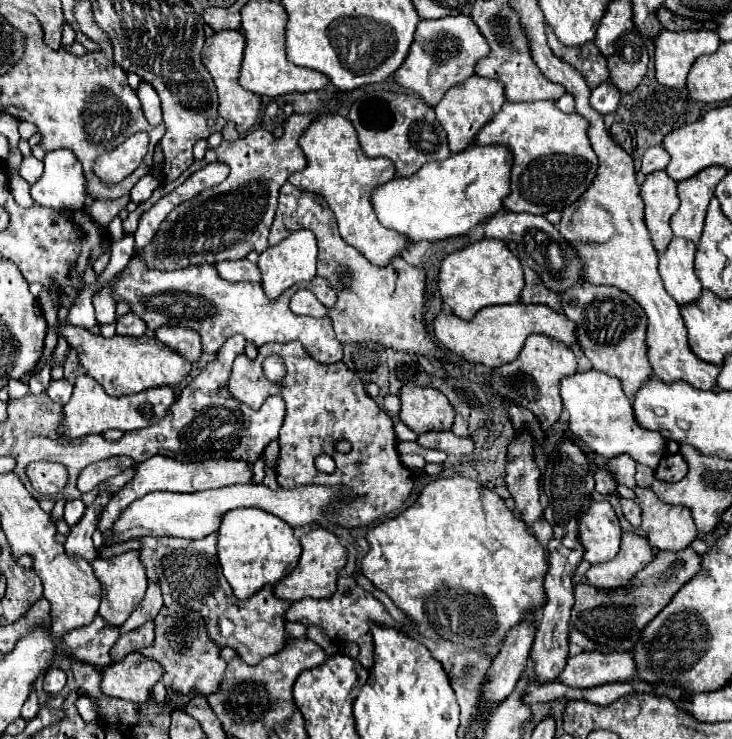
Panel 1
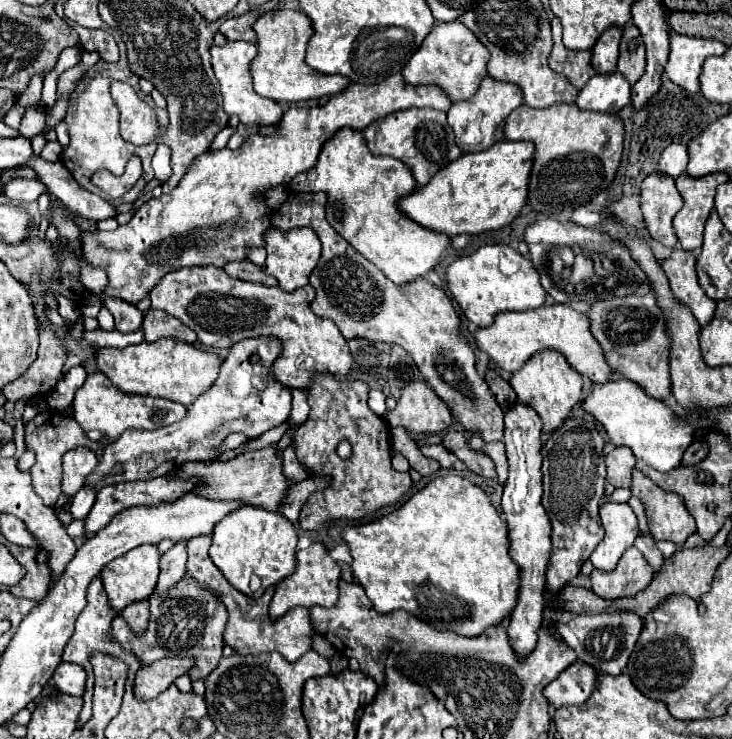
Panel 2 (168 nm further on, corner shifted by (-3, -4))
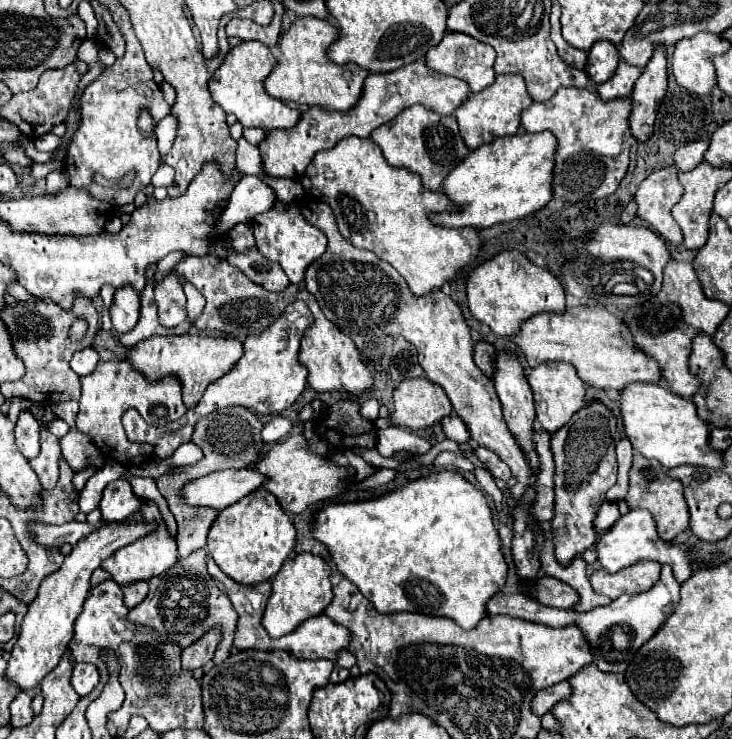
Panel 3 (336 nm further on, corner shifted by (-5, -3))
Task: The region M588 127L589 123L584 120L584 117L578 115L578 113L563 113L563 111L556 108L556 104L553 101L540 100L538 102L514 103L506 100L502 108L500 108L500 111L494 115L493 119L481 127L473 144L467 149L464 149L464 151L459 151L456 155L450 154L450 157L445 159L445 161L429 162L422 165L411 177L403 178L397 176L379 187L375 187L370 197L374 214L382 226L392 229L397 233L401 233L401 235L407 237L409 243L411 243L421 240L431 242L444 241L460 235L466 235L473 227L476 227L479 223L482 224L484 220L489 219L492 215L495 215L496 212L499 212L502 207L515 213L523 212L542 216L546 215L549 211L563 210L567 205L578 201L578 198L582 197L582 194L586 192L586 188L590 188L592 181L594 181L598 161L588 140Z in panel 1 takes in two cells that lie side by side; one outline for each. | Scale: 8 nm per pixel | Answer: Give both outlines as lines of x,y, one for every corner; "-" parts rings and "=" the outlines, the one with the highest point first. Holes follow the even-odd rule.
553,101
538,102
504,102
493,119
478,131
473,144
478,146
503,145
513,157
511,168
511,191
503,200
503,208
515,213
546,215
549,211
563,210
567,205
575,203
586,188
590,188
596,174
598,161
588,140
588,121
578,113
563,113
556,108
=
470,145
456,155
450,154
445,161
422,165
411,177
396,177
375,187
370,202
381,225
401,233
409,243
417,241
444,241
466,235
476,225
495,215
503,207
503,200
511,191
513,157
503,145

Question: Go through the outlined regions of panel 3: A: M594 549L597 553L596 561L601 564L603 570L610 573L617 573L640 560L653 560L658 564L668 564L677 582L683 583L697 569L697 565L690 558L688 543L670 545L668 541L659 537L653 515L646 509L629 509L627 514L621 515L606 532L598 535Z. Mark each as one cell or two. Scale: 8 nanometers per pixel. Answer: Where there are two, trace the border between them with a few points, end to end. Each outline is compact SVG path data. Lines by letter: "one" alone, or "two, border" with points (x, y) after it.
A: one

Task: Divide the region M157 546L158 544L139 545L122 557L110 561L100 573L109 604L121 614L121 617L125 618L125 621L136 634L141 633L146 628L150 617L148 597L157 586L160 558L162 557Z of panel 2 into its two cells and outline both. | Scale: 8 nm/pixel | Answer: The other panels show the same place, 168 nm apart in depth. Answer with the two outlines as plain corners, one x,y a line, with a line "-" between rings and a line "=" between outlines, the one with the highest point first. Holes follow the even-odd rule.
158,544
139,545
139,547
131,549
131,551
122,555
122,557
117,557
113,561
110,561
100,573
109,604
118,613
125,606
140,599
148,598
149,594
155,590
160,572
160,558
162,557
157,546
=
148,598
135,601
123,608
119,614
125,618
132,631
141,633
148,623
150,617

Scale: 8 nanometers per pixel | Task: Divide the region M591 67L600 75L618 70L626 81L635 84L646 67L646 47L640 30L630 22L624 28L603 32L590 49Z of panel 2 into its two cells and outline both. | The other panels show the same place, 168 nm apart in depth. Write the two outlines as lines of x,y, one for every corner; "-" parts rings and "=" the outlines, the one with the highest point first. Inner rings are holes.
630,22
622,28
617,70
626,81
635,84
646,67
646,47
640,30
=
620,27
607,29
590,49
591,67
596,73
607,75
617,70
622,34
623,30

